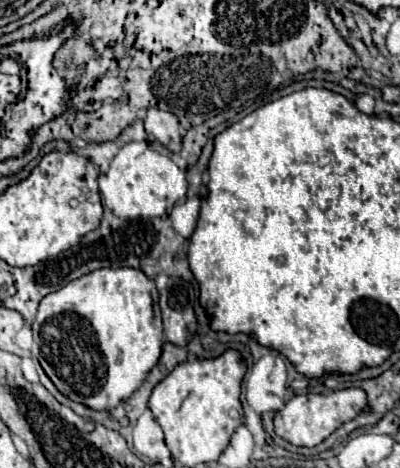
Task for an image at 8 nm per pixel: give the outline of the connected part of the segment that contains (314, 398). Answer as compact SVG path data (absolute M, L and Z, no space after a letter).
M341 389L321 395L295 395L277 415L275 415L275 433L289 441L291 445L299 447L315 447L321 441L325 441L337 427L341 427L345 421L355 419L361 409L367 405L367 397L363 389Z

